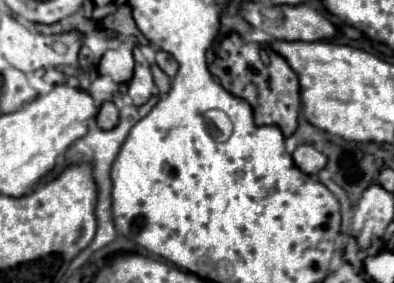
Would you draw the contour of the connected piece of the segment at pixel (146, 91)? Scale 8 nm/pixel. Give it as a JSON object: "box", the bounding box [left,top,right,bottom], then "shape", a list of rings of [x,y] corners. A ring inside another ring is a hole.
{"box":[127,52,155,104],"shape":[[[133,52],[133,56],[135,56],[135,72],[129,82],[127,94],[133,98],[133,104],[145,104],[155,92],[155,84],[145,56],[141,52]]]}

